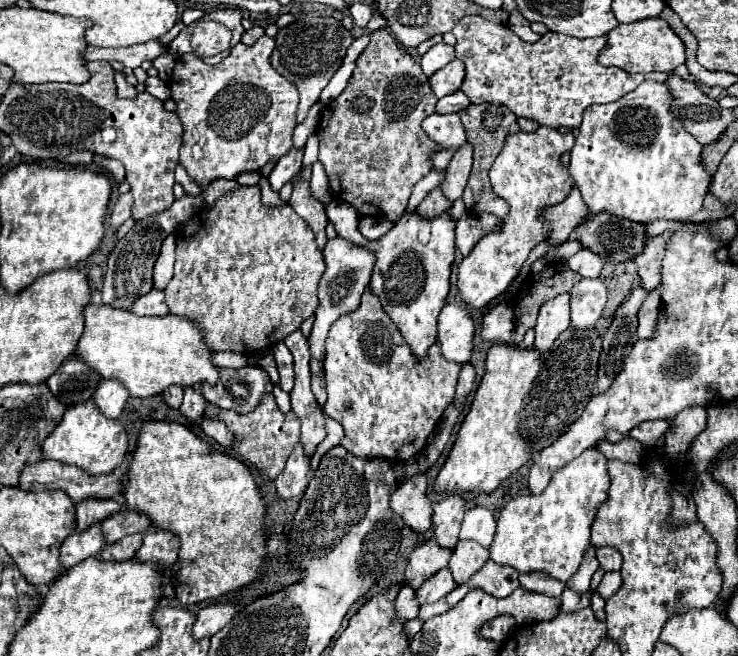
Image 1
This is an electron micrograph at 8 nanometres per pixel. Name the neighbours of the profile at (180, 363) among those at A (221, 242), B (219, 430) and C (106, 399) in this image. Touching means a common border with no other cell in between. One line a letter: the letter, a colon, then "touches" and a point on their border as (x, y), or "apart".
A: touches (197, 325)
B: apart
C: touches (121, 383)

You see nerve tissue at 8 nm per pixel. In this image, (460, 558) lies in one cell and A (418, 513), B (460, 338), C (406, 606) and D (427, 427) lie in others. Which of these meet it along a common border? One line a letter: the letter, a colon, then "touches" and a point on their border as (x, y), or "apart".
A: apart
B: apart
C: apart
D: apart

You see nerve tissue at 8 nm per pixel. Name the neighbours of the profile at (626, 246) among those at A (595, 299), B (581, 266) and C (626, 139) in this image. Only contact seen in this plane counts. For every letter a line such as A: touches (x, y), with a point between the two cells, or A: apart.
A: apart
B: touches (595, 252)
C: touches (618, 217)

